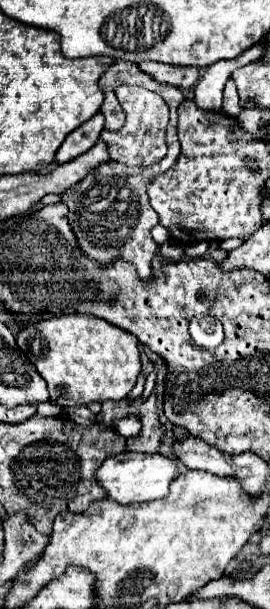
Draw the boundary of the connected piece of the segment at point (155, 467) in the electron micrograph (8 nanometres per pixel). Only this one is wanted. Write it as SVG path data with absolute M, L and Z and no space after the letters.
M123 451L117 455L109 455L103 465L97 469L97 483L105 489L107 497L115 499L117 503L141 503L141 501L151 501L151 499L161 499L169 493L169 483L177 475L177 461L163 457L159 453L149 455L149 453L133 453L133 451Z

